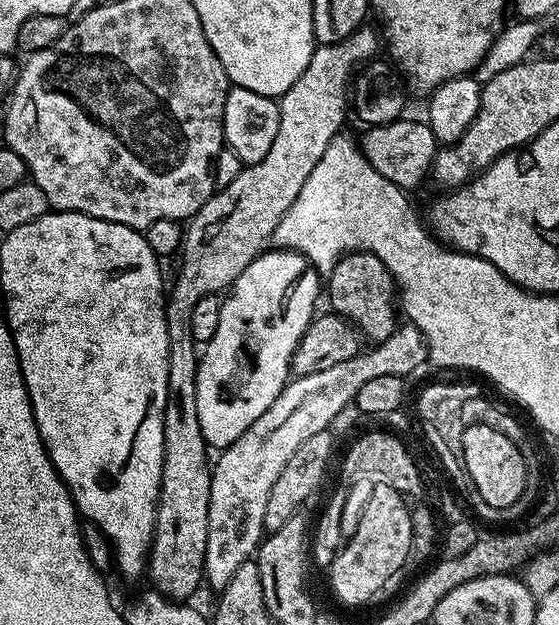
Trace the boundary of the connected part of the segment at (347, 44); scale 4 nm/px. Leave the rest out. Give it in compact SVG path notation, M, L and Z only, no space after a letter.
M360 26L356 32L349 34L349 38L345 38L341 42L321 44L316 47L304 73L297 78L293 86L290 86L282 96L278 97L279 125L277 126L277 138L273 138L273 146L269 150L269 154L265 154L265 158L261 158L261 162L243 166L240 173L237 174L237 178L233 179L233 182L212 192L211 197L205 202L205 206L201 206L201 210L197 210L197 214L191 217L189 223L186 225L183 234L183 247L181 249L183 261L179 264L179 273L175 276L175 285L172 288L170 285L169 295L165 300L167 306L167 329L169 330L169 386L167 387L167 405L163 411L163 473L161 474L159 505L157 506L157 514L155 515L155 529L151 535L151 551L147 557L146 566L146 571L149 573L149 576L151 572L151 580L155 583L152 584L154 591L161 593L163 596L167 596L170 600L178 600L180 602L190 601L192 599L190 596L198 590L199 584L201 588L201 585L204 583L203 567L205 566L205 538L207 537L207 519L209 518L209 486L211 485L212 465L209 463L209 460L207 464L209 446L201 434L201 422L199 421L199 411L197 410L197 386L195 383L197 382L200 353L197 351L197 345L191 333L193 306L197 306L197 302L201 302L201 298L205 298L206 296L226 293L231 285L234 284L235 279L245 270L245 266L249 266L249 262L256 260L259 253L268 247L269 241L274 237L275 231L277 230L277 222L281 222L285 210L289 210L289 206L293 206L293 198L297 198L297 194L301 194L301 186L305 186L305 178L309 178L309 174L313 174L313 166L317 166L317 162L321 162L321 157L325 155L325 150L329 150L329 142L333 142L333 138L344 131L343 119L349 116L349 89L353 83L353 73L360 66L366 65L368 62L376 59L380 55L379 48L381 52L380 33L376 29L374 32L373 29L367 27Z

